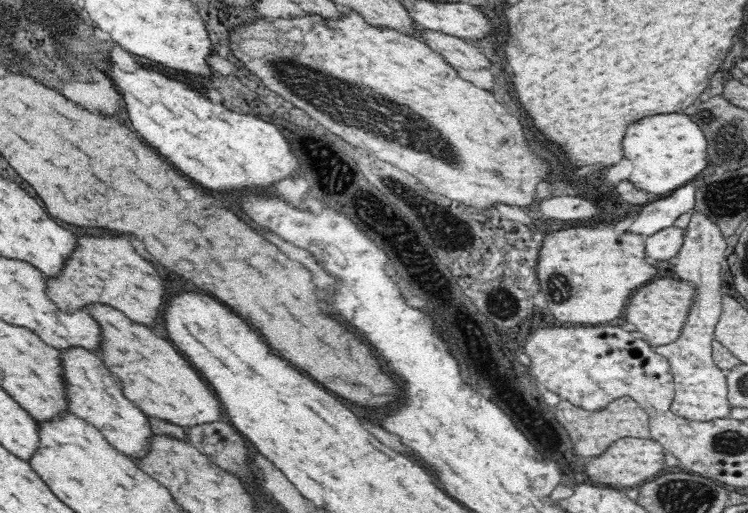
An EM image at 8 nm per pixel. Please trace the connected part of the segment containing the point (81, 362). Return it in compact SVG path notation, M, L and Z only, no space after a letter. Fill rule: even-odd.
M80 346L59 350L63 381L67 396L67 405L72 414L100 428L104 438L120 452L130 458L143 457L149 447L149 440L154 436L148 424L147 415L131 400L124 396L120 379L112 374L97 353L92 353Z

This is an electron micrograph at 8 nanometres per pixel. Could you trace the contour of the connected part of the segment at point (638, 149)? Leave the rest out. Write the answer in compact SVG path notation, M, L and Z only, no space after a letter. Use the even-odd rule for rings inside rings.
M680 112L648 116L630 124L622 142L624 158L634 164L634 176L630 176L630 182L638 190L650 194L669 194L700 174L708 166L707 146L708 141L700 126L692 117Z

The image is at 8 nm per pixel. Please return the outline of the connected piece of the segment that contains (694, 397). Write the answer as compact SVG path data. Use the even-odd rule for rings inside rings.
M691 211L692 216L685 228L682 246L677 254L676 274L682 282L688 282L696 289L689 308L689 315L680 336L669 345L656 347L656 352L664 356L670 365L674 391L671 411L679 417L695 421L711 421L726 418L732 409L727 395L726 372L720 370L713 361L712 345L714 329L720 318L723 279L720 277L720 262L726 258L726 238L720 228L705 214Z

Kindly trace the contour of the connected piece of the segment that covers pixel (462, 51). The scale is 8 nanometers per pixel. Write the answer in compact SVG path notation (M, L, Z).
M418 27L417 34L419 34L417 38L440 54L442 59L453 67L470 70L490 68L490 61L478 50L478 47L466 43L461 38L424 27Z

